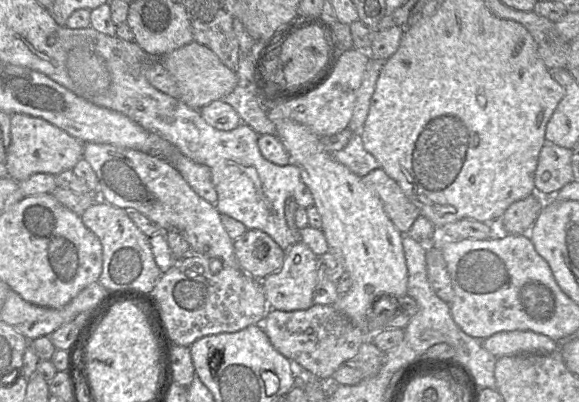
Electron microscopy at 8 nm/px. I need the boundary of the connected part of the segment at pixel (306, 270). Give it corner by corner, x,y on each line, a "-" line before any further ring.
301,240
285,252
282,267
261,281
268,307
280,311
307,310
314,304
313,292
318,283
318,256

